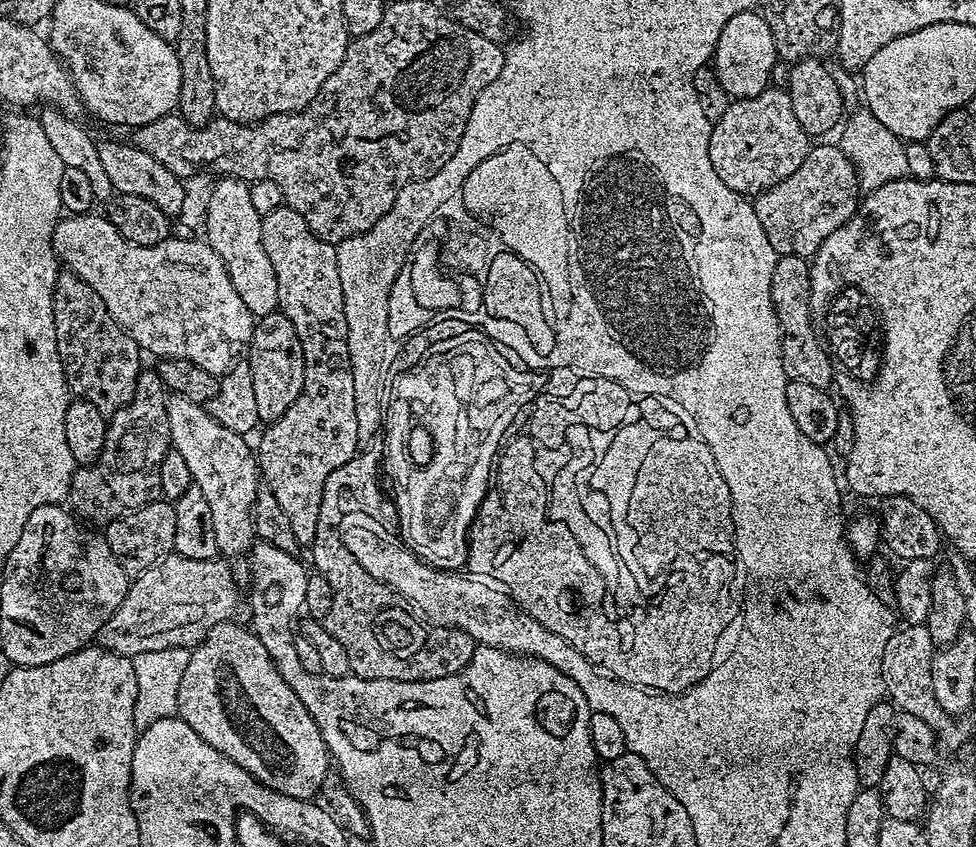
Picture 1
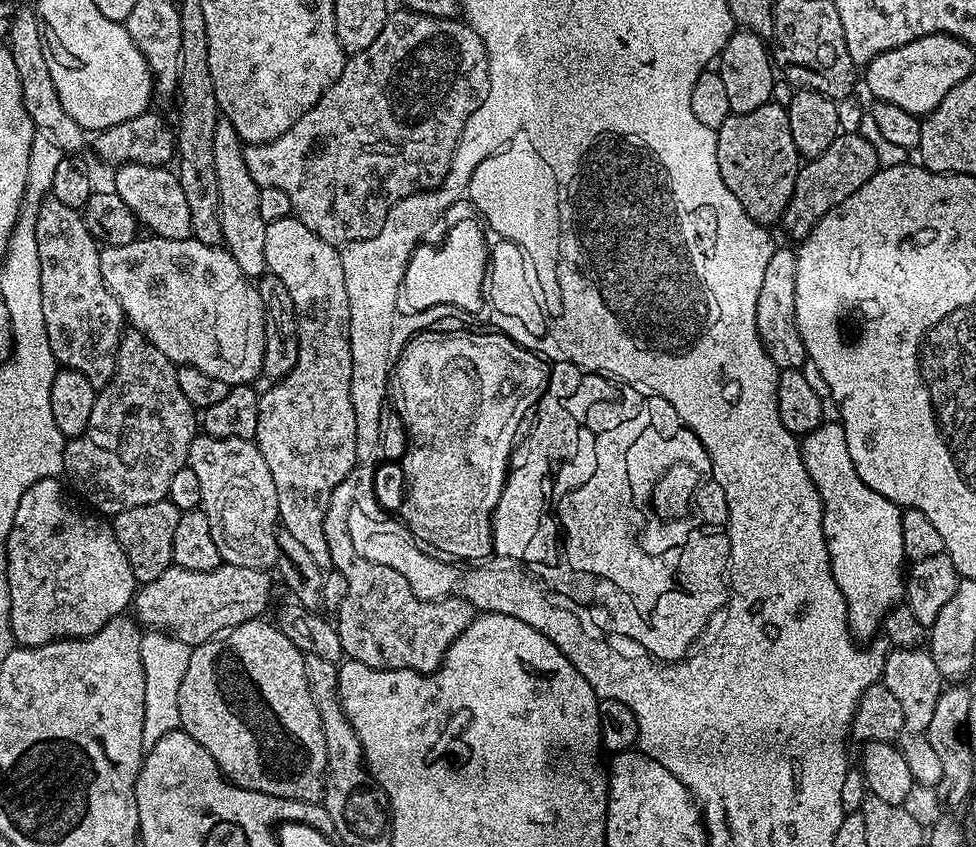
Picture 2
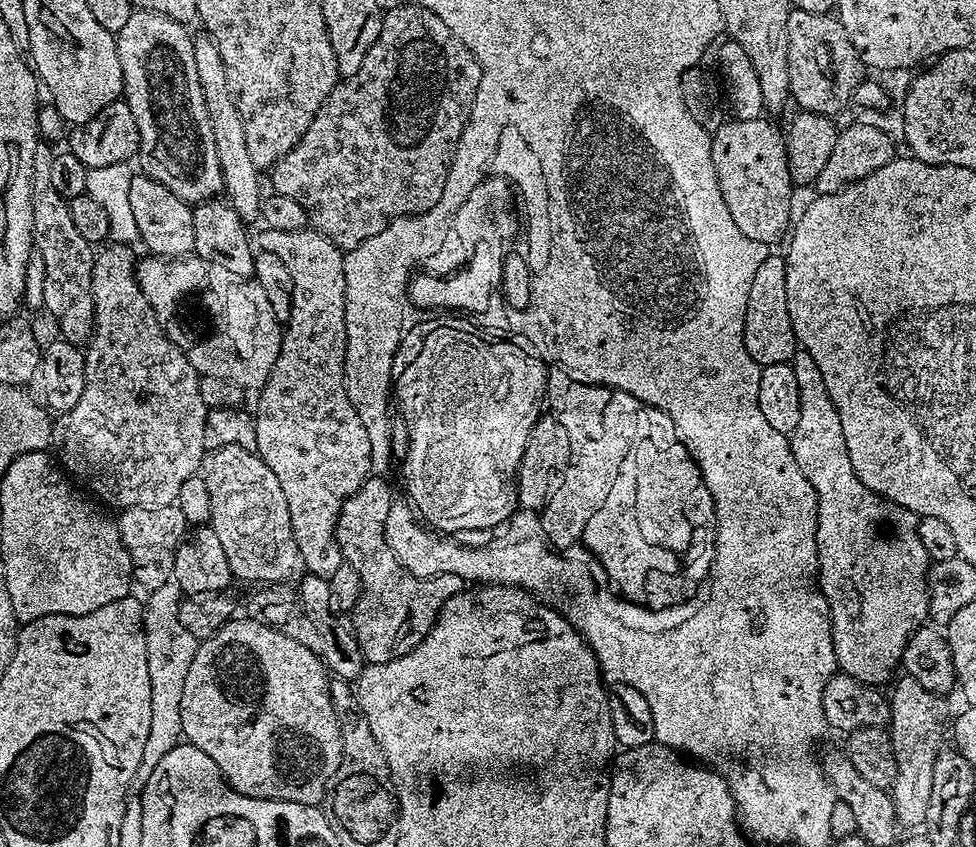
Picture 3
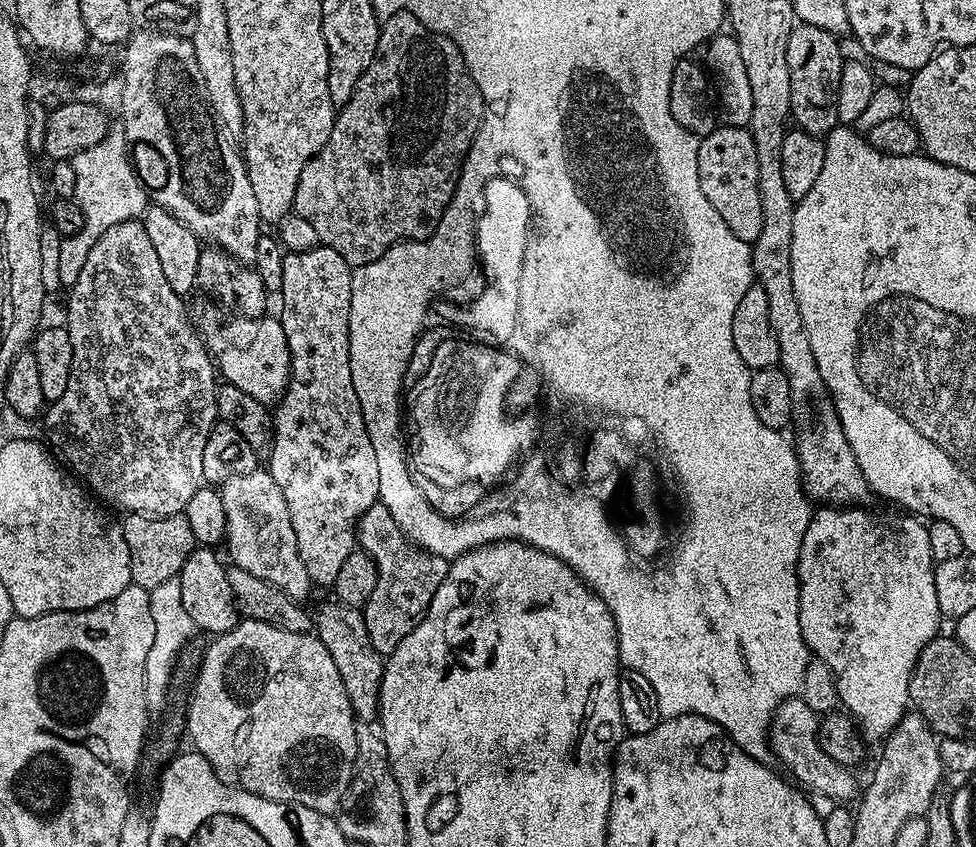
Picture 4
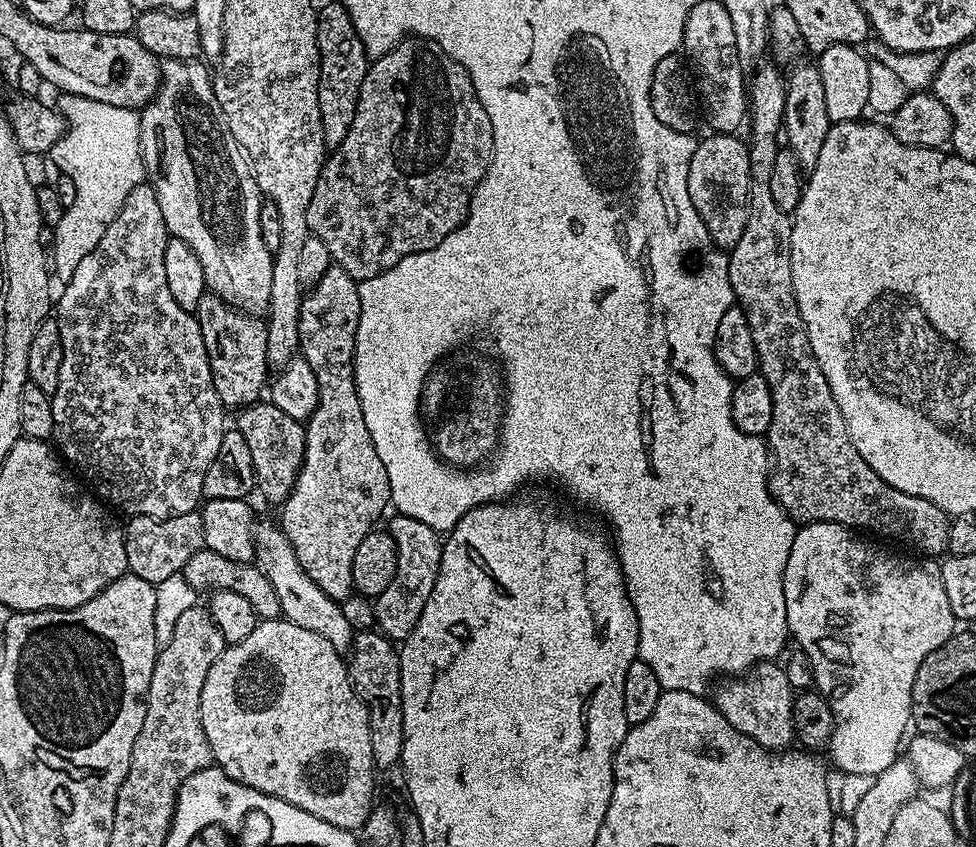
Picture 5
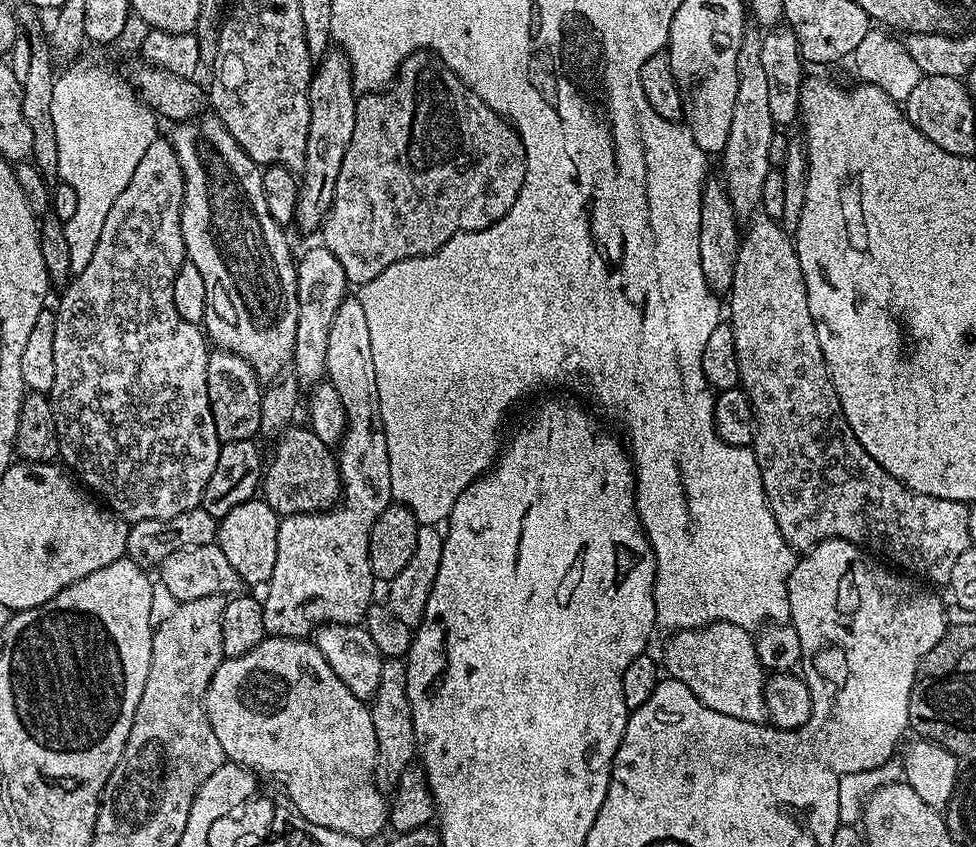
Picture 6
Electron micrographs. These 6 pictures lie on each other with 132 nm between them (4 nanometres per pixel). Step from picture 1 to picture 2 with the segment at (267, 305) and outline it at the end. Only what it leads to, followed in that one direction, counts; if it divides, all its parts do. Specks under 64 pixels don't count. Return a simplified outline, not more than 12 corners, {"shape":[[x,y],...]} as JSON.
{"shape":[[231,122],[214,126],[222,244],[242,274],[266,272],[260,187]]}

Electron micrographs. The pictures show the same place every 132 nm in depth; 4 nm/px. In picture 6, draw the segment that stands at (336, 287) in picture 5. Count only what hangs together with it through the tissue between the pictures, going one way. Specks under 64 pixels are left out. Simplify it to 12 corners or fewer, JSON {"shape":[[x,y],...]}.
{"shape":[[344,297],[326,380],[348,427],[342,499],[285,516],[264,631],[308,638],[374,603],[370,530],[393,503],[362,302]]}

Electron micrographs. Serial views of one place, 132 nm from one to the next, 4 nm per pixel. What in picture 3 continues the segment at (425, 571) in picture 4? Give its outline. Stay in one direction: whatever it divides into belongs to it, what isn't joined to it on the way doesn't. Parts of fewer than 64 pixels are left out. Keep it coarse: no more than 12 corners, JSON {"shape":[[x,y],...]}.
{"shape":[[369,475],[336,523],[362,594],[350,619],[368,664],[410,654],[458,574],[406,570],[384,537],[394,493]]}

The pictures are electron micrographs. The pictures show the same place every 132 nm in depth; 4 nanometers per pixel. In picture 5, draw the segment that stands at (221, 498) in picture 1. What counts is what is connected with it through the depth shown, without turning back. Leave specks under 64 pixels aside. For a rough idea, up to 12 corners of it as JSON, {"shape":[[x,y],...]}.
{"shape":[[279,523],[256,526],[257,568],[283,619],[347,653],[354,629]]}

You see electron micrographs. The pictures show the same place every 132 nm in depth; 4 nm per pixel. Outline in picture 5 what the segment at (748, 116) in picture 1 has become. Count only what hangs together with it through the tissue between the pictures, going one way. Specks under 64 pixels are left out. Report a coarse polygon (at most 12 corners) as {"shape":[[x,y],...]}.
{"shape":[[708,134],[690,158],[690,198],[717,248],[742,238],[750,154]]}

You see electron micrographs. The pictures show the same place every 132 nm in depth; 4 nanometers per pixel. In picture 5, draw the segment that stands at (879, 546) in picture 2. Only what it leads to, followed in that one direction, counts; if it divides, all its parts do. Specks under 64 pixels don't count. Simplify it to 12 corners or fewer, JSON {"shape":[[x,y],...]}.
{"shape":[[796,529],[786,618],[841,773],[889,768],[957,631],[941,561]]}

